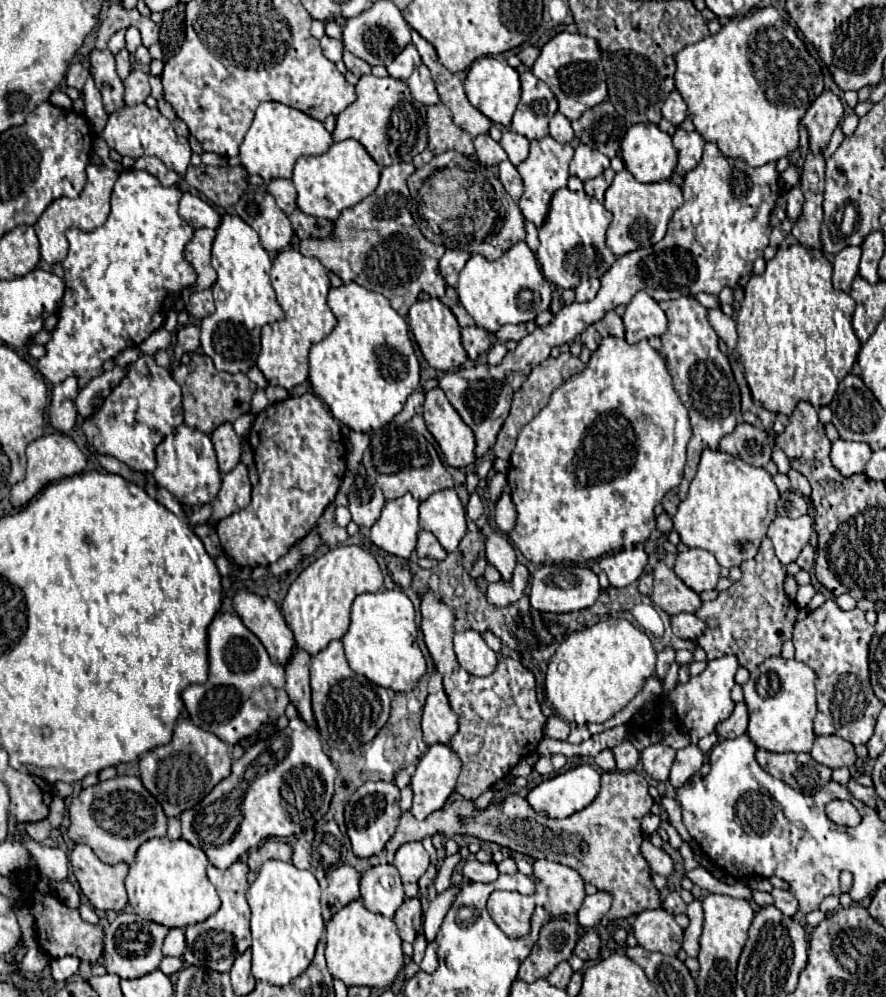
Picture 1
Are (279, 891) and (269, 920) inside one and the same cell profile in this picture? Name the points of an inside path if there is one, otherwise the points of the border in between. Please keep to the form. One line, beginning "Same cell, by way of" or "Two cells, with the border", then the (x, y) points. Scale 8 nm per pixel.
Same cell, by way of (276, 906)

